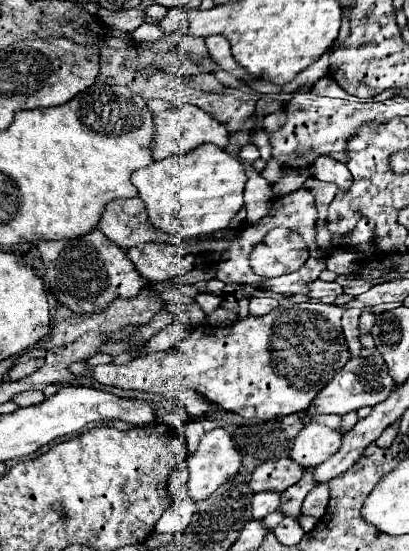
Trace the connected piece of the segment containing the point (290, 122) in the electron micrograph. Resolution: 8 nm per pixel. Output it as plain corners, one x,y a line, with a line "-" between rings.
311,84
307,86
299,86
295,92
293,92
293,98
289,102
283,104
283,110
287,114
287,120
283,124
283,128
279,128
277,132
269,134
269,142
273,146
273,158
283,164
283,166
289,166
289,168
307,168
311,166
319,156
327,154
335,160
345,160
347,162
347,140
351,136
355,136
359,132
359,128
363,124
373,124
369,122
369,102
373,100
363,100
363,98
329,98
329,96
315,96
311,92

